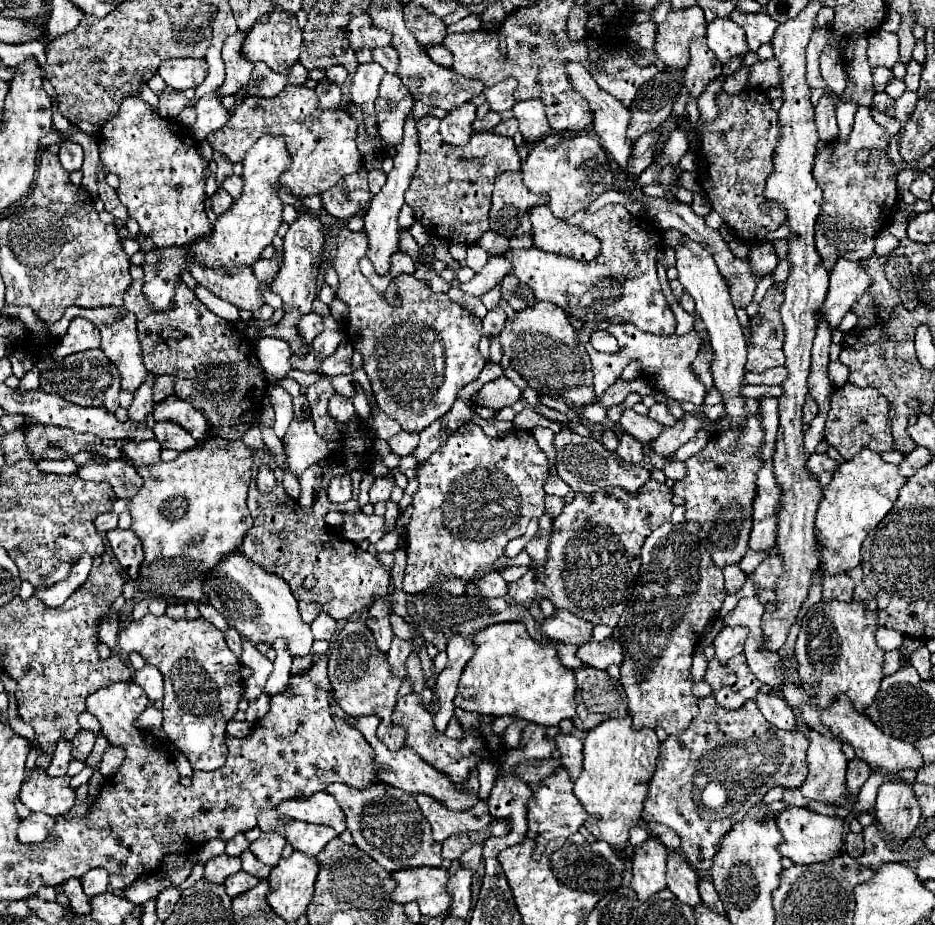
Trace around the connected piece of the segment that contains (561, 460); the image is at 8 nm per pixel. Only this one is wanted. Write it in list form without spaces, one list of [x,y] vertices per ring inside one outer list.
[[[562,430],[560,434],[556,434],[554,444],[556,444],[556,450],[558,450],[558,456],[556,456],[558,476],[576,494],[578,492],[598,492],[606,486],[618,486],[618,488],[626,490],[630,496],[636,496],[638,490],[650,480],[650,472],[646,468],[640,468],[638,464],[632,464],[630,468],[626,468],[596,438],[584,438],[580,434],[570,432],[570,430]]]

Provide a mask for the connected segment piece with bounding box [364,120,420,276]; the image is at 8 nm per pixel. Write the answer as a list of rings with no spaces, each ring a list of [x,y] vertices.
[[[406,120],[404,140],[396,146],[396,150],[398,150],[398,154],[394,156],[394,168],[388,174],[388,180],[386,180],[384,188],[372,198],[372,202],[368,206],[368,212],[364,214],[364,232],[368,236],[368,252],[366,252],[366,256],[370,258],[374,270],[380,276],[390,274],[390,258],[392,258],[392,254],[398,252],[398,232],[400,232],[398,214],[400,214],[400,208],[404,204],[404,192],[410,186],[412,174],[414,174],[414,168],[416,168],[416,162],[418,162],[418,154],[420,154],[420,150],[418,150],[418,134],[416,134],[416,120]]]

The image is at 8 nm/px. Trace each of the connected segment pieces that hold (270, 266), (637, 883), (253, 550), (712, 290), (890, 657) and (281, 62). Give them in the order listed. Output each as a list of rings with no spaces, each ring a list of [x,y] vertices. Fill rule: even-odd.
[[[276,244],[278,246],[278,250],[276,250],[276,258],[272,258],[272,260],[260,260],[260,262],[256,262],[254,266],[252,266],[252,270],[254,270],[254,276],[258,278],[258,282],[262,282],[262,284],[266,284],[266,288],[270,290],[270,284],[272,284],[272,280],[274,280],[274,276],[278,274],[278,268],[280,268],[280,262],[282,262],[282,244]]]
[[[656,838],[634,848],[634,878],[630,888],[636,892],[638,900],[644,902],[666,888],[666,854],[668,850]]]
[[[256,450],[254,454],[254,466],[252,466],[252,480],[248,490],[248,510],[254,518],[254,526],[246,532],[244,542],[240,550],[256,564],[260,564],[264,570],[272,570],[280,578],[284,578],[294,594],[296,600],[316,602],[322,606],[326,614],[332,618],[348,618],[356,610],[370,606],[376,598],[382,598],[388,594],[390,576],[384,570],[384,566],[376,560],[376,556],[362,552],[356,544],[350,544],[348,540],[342,540],[338,530],[332,530],[324,522],[324,514],[330,510],[340,512],[356,512],[360,510],[356,498],[358,498],[358,484],[364,476],[362,470],[351,472],[352,500],[344,504],[334,504],[328,500],[326,488],[333,476],[324,476],[320,496],[314,500],[312,512],[304,512],[298,502],[290,500],[284,492],[282,485],[284,472],[276,466],[274,456],[268,450]],[[260,466],[268,466],[274,470],[276,476],[276,488],[272,492],[262,494],[257,488],[256,476]],[[306,576],[316,578],[316,586],[312,590],[304,590],[302,582]]]
[[[690,238],[684,244],[676,246],[676,270],[678,270],[678,280],[684,284],[686,292],[696,302],[696,312],[702,316],[704,324],[708,326],[710,344],[714,350],[714,362],[712,362],[714,386],[722,392],[726,414],[732,416],[734,428],[744,428],[748,410],[744,408],[744,398],[738,392],[740,392],[742,380],[744,380],[748,344],[746,344],[742,326],[738,322],[734,304],[730,300],[726,282],[722,280],[722,274],[718,272],[718,266],[714,264],[714,256],[710,256],[710,252],[706,252],[706,248],[702,248],[702,244],[698,244],[696,240],[690,240]]]
[[[898,650],[886,652],[886,656],[884,656],[884,674],[886,674],[886,676],[898,672],[898,670],[904,668],[904,666],[906,666],[906,658],[902,656],[902,652],[898,652]]]
[[[275,7],[274,12],[270,12],[267,22],[256,20],[256,24],[246,32],[244,44],[242,44],[242,56],[250,62],[266,62],[266,66],[274,72],[286,72],[294,62],[298,62],[300,56],[300,46],[302,46],[302,30],[298,28],[298,22],[295,15],[282,10],[280,7]]]

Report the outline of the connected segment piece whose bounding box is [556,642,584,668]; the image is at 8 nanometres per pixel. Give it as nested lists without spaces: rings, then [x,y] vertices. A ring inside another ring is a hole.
[[[558,642],[556,650],[558,650],[558,656],[560,656],[560,662],[562,662],[562,664],[570,664],[570,668],[582,668],[582,666],[584,666],[584,664],[576,658],[576,648],[574,648],[574,646],[568,646],[568,644],[564,644],[564,642]]]

